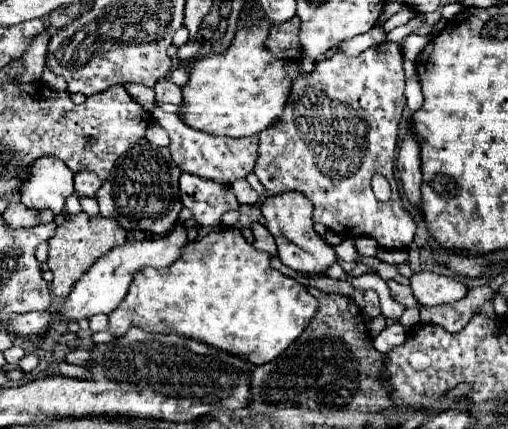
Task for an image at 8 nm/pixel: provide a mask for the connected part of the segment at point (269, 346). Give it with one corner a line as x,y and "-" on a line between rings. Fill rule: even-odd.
237,228
211,230
205,238
187,242
181,256
169,268
139,270
125,300
109,314
109,332
113,336
123,336
131,326
139,326
147,332
173,330
231,354
239,354
253,364
267,364
303,334
317,312
317,300
307,292
307,288
295,278
271,268
269,258
269,254
257,252

